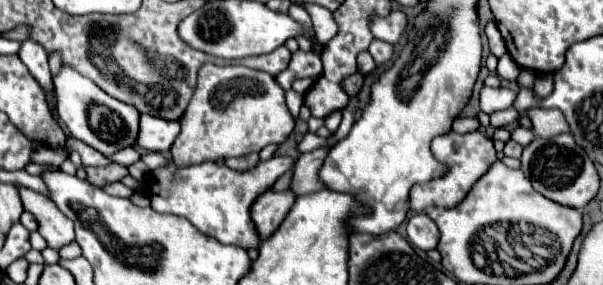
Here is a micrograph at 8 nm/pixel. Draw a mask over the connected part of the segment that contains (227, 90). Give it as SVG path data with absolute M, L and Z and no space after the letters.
M202 66L196 92L180 118L180 134L170 148L172 164L190 166L232 156L260 152L270 144L282 144L294 130L294 120L284 102L284 90L270 74L246 66Z

